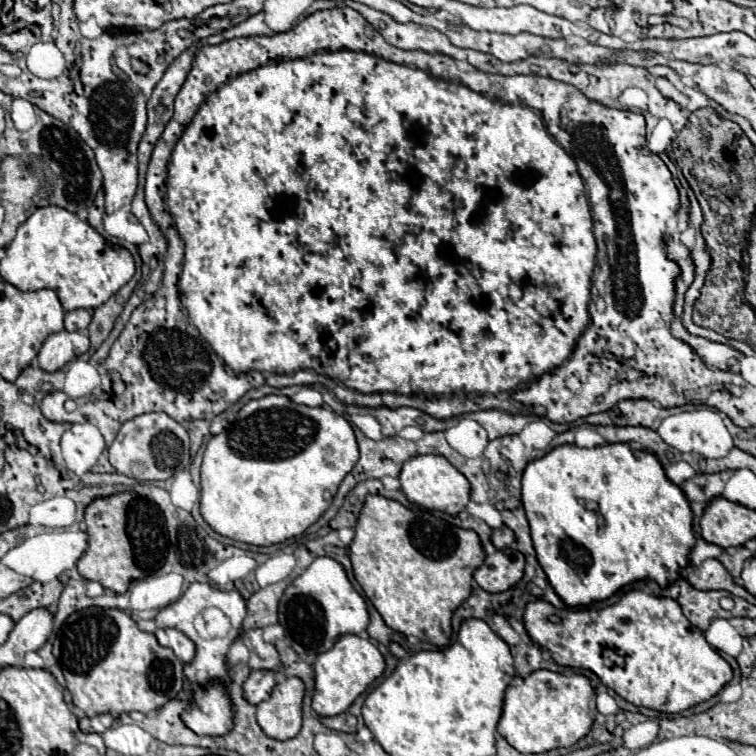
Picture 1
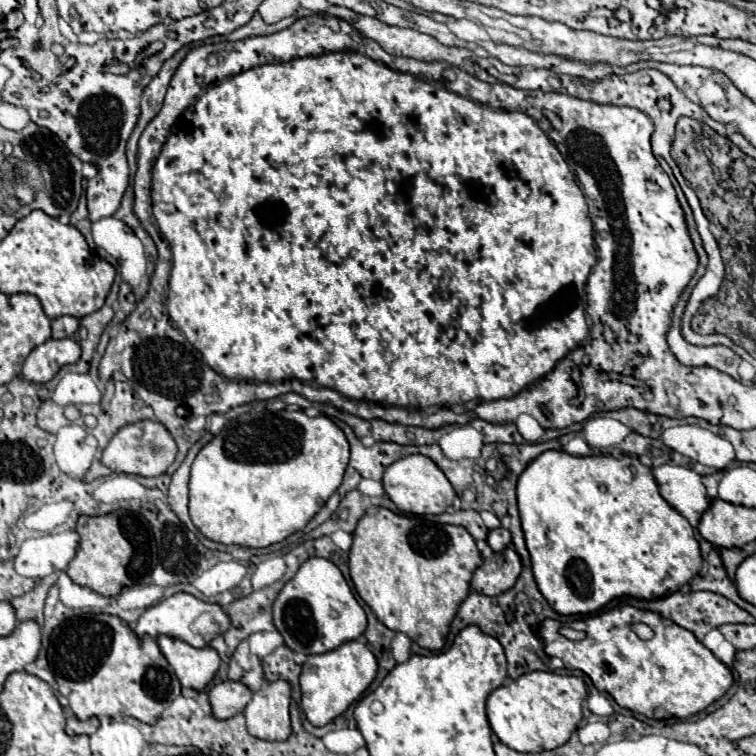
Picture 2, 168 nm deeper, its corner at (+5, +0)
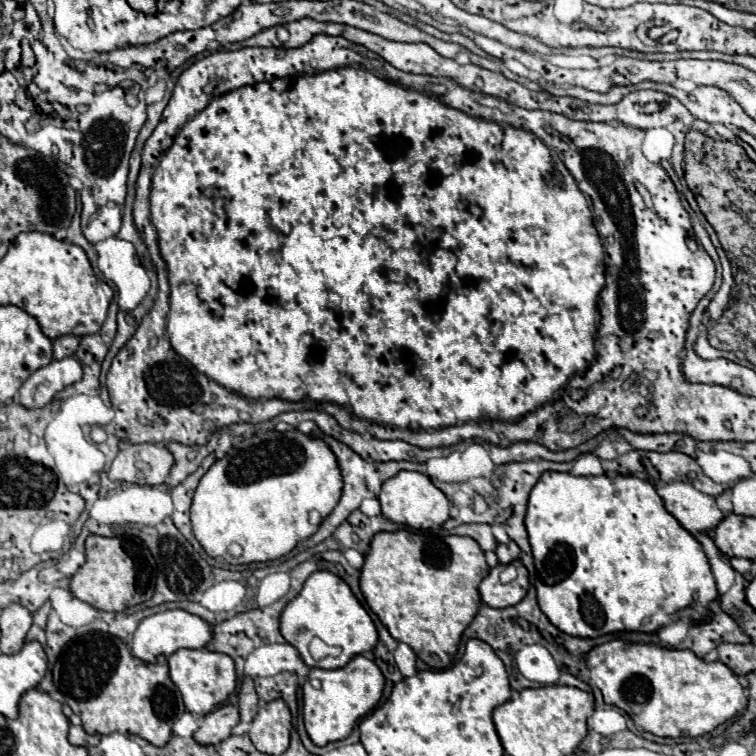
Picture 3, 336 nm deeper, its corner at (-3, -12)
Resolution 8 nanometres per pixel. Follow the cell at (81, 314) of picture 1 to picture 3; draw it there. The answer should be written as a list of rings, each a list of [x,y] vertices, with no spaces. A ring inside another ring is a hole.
[[[60,336],[52,344],[54,344],[54,358],[60,360],[64,356],[74,356],[76,354],[80,338],[78,336]]]

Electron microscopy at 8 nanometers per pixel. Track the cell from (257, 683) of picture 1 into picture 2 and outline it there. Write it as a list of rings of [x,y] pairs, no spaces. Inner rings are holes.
[[[222,682],[208,690],[208,700],[212,708],[212,718],[226,720],[240,714],[250,702],[252,692],[240,682]]]

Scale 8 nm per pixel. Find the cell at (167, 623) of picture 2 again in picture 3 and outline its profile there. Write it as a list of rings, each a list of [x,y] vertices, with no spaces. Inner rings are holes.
[[[176,608],[176,610],[164,610],[164,612],[144,618],[130,640],[130,648],[136,658],[140,658],[144,662],[152,662],[158,654],[170,656],[180,648],[190,648],[190,650],[206,648],[206,644],[212,640],[212,636],[214,636],[212,626],[204,618]]]

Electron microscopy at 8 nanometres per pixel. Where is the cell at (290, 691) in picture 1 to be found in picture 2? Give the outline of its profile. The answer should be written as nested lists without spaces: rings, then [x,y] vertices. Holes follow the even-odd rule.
[[[284,680],[264,684],[244,708],[246,728],[260,740],[286,740],[290,736],[290,684]]]

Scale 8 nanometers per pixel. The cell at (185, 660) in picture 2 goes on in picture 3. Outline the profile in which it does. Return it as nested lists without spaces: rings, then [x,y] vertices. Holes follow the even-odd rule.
[[[178,650],[168,658],[170,664],[170,678],[178,686],[184,698],[184,706],[188,712],[196,714],[208,714],[216,710],[220,704],[226,702],[226,698],[236,688],[236,670],[230,656],[224,656],[220,652],[210,650]]]

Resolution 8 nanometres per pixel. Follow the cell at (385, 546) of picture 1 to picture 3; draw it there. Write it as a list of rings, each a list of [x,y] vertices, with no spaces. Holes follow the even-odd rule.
[[[396,530],[396,532],[378,532],[372,538],[366,562],[360,570],[360,590],[364,594],[366,604],[388,628],[392,638],[408,644],[418,654],[418,658],[422,658],[428,666],[444,670],[452,664],[456,656],[464,628],[472,622],[472,618],[478,612],[480,604],[478,586],[486,576],[488,576],[488,564],[476,540],[466,536],[440,538],[436,534]]]

